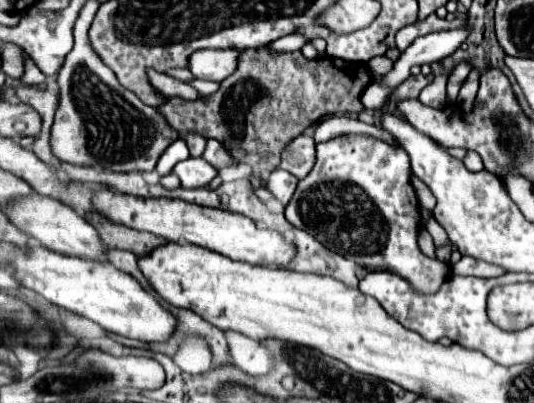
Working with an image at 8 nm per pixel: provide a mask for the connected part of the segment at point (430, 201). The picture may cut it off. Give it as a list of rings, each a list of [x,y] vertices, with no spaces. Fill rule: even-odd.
[[[412,172],[410,180],[414,187],[420,207],[425,210],[432,211],[436,205],[436,199],[429,188],[427,188],[424,182],[419,180],[419,178],[417,178],[417,176],[415,176]]]

